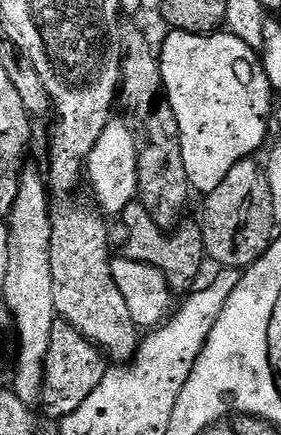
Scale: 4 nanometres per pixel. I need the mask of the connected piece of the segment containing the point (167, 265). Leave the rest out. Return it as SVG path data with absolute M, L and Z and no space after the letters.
M138 200L131 202L130 207L122 211L120 221L126 225L125 257L137 262L147 262L150 266L161 270L170 279L171 287L175 291L186 289L189 291L195 285L193 282L198 278L202 258L204 262L207 257L206 245L202 239L202 228L197 221L183 221L173 232L167 232L156 224L156 220L152 220L150 213Z

